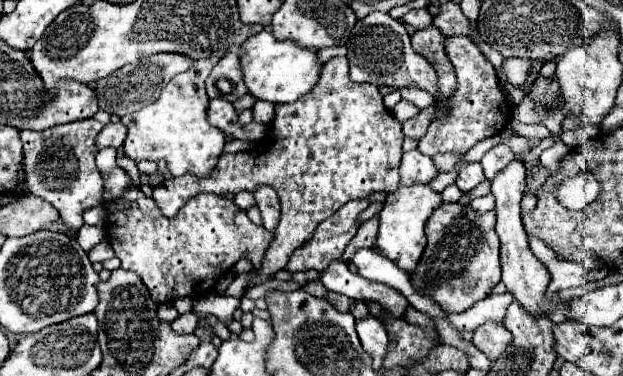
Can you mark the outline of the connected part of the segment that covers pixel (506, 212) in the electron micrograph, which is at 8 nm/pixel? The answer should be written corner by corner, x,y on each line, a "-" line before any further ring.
510,161
494,179
492,179
492,195
496,197
496,233
500,237
500,265
502,265
502,283
510,293
514,293
516,301
522,303
522,307
530,309
530,313
542,313
550,315
554,311
554,305
544,297
544,291
550,283
550,273
548,269
534,257
534,253
528,247
526,231
522,227
522,217
520,217
520,201
524,195
524,165
522,161

